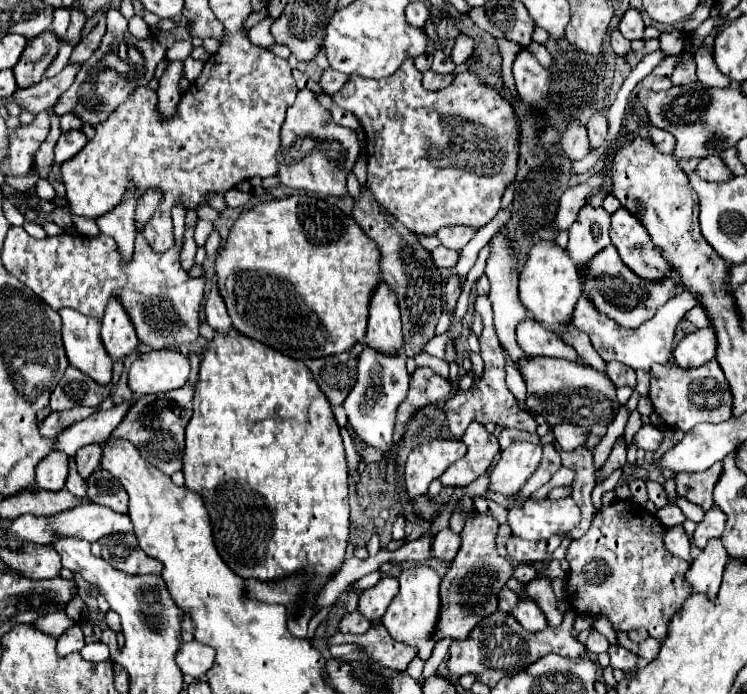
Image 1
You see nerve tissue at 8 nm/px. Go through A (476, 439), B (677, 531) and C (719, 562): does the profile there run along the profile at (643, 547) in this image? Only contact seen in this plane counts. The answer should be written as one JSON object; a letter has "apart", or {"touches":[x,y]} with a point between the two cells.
{"A":"apart","B":{"touches":[670,551]},"C":{"touches":[685,578]}}

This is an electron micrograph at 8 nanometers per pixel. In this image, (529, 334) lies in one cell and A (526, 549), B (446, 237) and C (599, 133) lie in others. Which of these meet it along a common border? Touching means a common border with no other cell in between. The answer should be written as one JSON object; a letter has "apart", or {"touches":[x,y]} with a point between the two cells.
{"A":"apart","B":"apart","C":"apart"}

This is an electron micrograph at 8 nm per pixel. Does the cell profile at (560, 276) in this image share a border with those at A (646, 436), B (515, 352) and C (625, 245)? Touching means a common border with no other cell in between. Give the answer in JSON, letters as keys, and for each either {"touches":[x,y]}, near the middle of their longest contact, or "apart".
{"A":"apart","B":{"touches":[518,294]},"C":"apart"}

